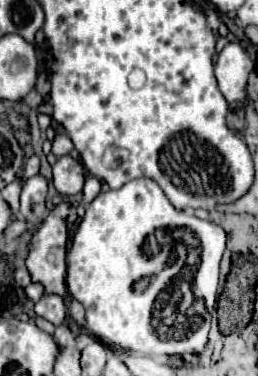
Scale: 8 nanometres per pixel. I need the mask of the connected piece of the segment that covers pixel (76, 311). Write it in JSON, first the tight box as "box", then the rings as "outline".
{"box":[69,300,85,326],"outline":[[[71,300],[71,304],[69,304],[69,316],[71,316],[79,326],[85,326],[85,312],[83,312],[83,306],[81,306],[77,300]]]}

